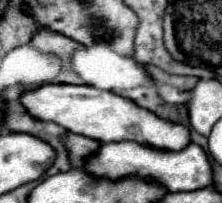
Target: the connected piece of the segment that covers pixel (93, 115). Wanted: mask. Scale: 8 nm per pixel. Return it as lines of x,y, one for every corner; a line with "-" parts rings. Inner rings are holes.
49,83
49,85
41,85
39,89
25,91
21,95
21,103
33,119
53,121
67,131
87,135
91,139
97,139
99,143
129,139
149,147
163,147
169,151
179,151
179,147
187,147
187,143
191,143
185,125
159,119
151,111
135,105
133,101
115,95
113,91
99,91
97,87

